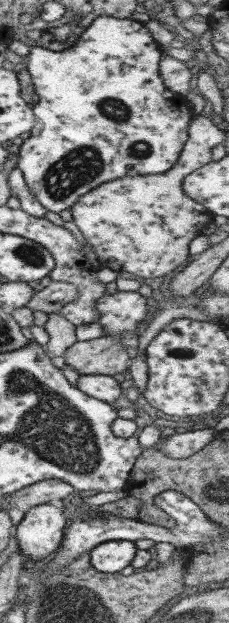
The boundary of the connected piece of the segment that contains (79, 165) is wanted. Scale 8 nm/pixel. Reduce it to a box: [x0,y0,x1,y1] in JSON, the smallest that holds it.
[16,17,194,214]

